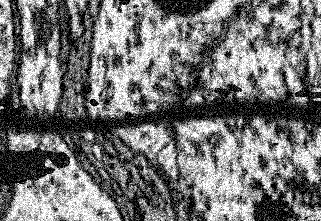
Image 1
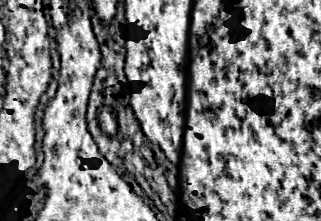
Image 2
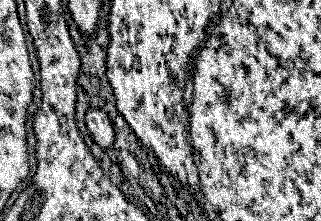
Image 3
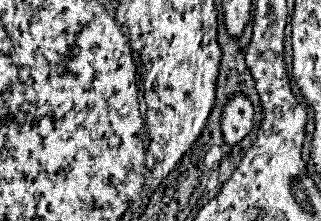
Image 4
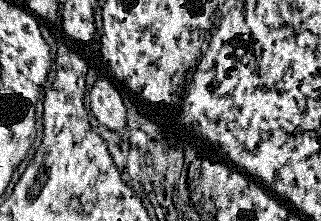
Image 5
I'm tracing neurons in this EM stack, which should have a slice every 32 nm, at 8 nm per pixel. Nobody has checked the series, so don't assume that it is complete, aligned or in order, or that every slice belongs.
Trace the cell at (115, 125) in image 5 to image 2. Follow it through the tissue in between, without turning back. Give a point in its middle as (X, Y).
(109, 123)

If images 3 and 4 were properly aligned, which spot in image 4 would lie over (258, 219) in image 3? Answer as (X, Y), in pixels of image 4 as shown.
(82, 217)

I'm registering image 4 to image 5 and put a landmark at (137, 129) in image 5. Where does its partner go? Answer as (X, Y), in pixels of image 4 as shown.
(212, 149)

